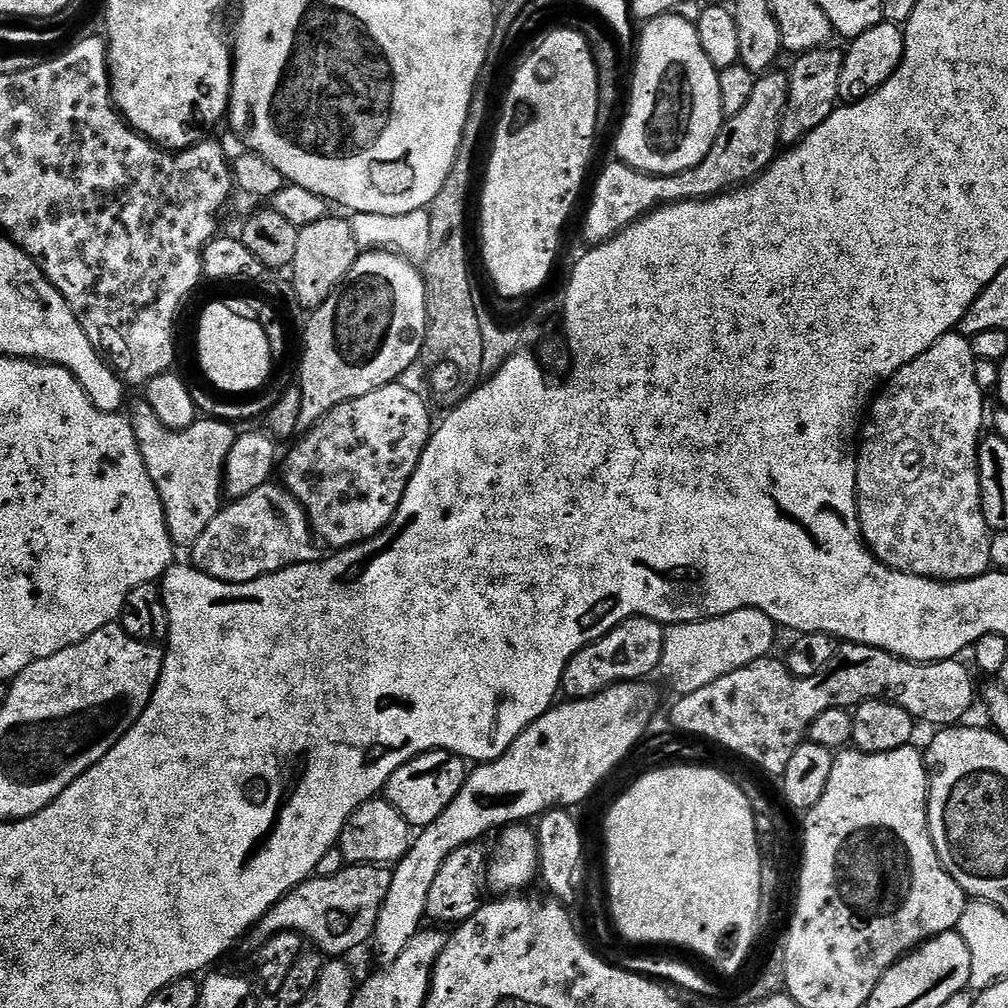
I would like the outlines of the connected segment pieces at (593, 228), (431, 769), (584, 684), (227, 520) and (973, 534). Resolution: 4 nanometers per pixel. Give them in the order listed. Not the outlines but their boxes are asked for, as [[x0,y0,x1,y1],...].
[[584,71,787,245],[382,748,469,830],[560,616,665,700],[190,482,322,584],[856,330,994,580]]

